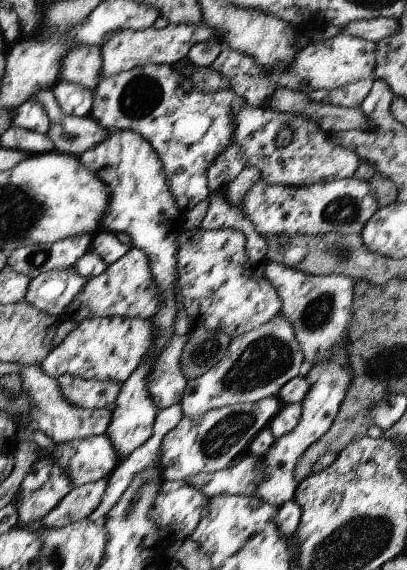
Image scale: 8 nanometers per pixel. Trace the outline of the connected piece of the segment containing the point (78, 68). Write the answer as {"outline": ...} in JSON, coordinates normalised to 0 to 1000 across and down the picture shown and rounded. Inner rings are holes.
{"outline":[[[189,75],[162,91],[162,96],[155,96],[145,135],[150,140],[209,151],[231,168],[231,158],[253,137],[246,133],[248,118],[246,84],[233,79]]]}

